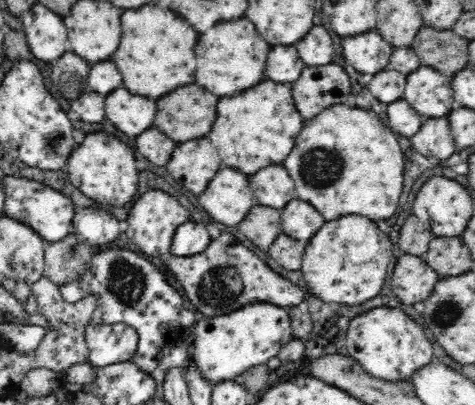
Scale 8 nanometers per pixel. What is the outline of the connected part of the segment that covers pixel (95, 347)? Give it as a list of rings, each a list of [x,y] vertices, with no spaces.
[[[89,323],[85,341],[89,348],[88,360],[96,367],[104,367],[130,361],[138,351],[139,336],[130,325]]]

